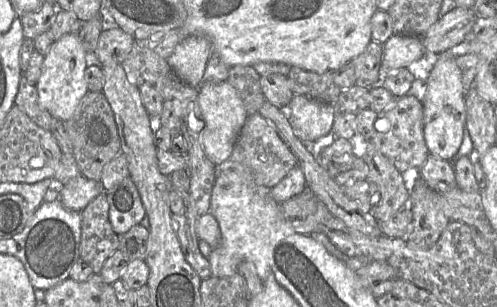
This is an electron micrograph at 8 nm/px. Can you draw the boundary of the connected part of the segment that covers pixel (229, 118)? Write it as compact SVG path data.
M202 82L198 88L198 104L204 120L200 144L207 158L215 165L230 159L248 113L236 89L228 82Z

